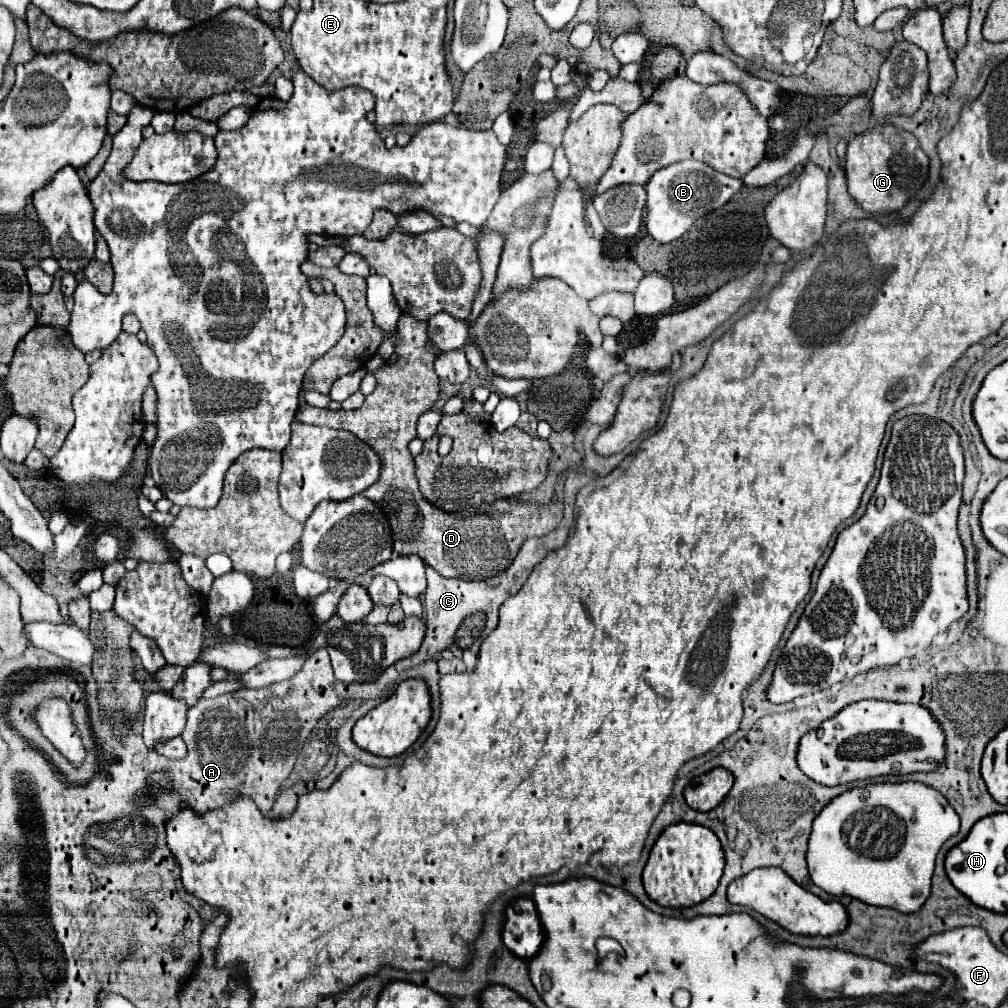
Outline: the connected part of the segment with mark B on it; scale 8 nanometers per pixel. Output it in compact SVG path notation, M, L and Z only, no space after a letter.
M682 160L672 166L658 170L646 182L646 230L656 242L678 240L696 218L704 216L710 210L724 206L738 190L742 190L742 180L730 178L722 172L716 172L708 164L698 160Z

